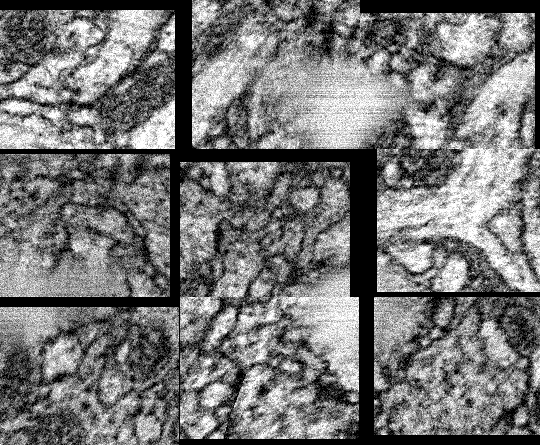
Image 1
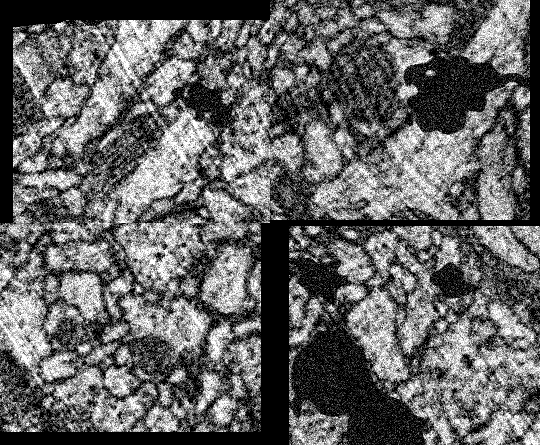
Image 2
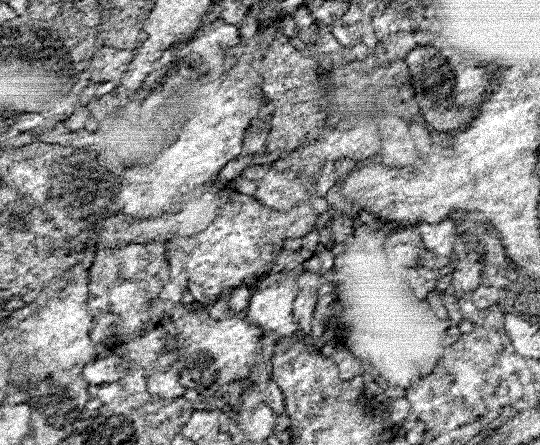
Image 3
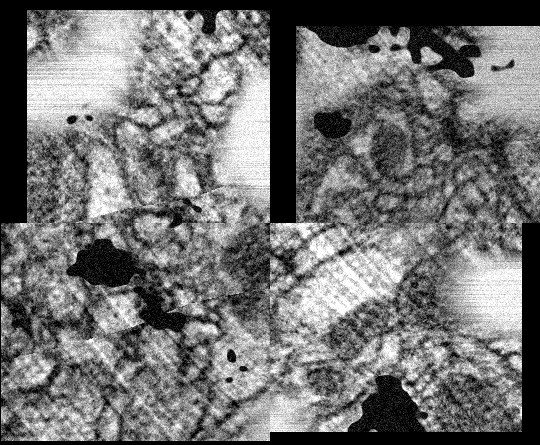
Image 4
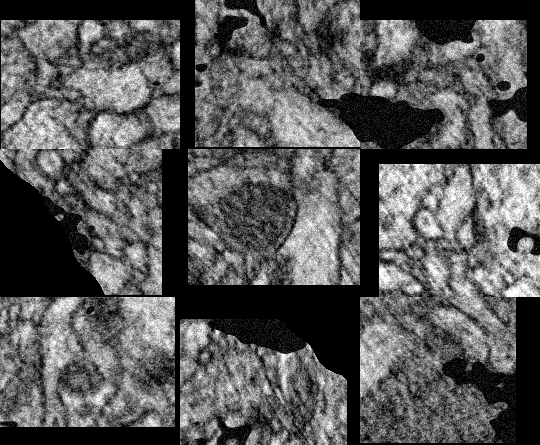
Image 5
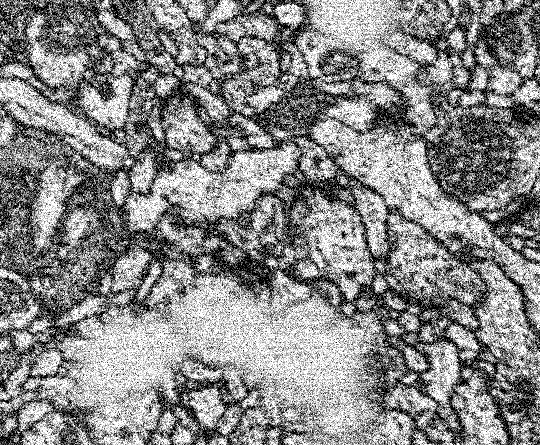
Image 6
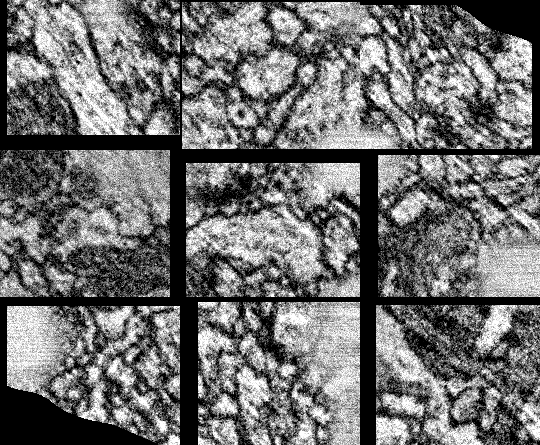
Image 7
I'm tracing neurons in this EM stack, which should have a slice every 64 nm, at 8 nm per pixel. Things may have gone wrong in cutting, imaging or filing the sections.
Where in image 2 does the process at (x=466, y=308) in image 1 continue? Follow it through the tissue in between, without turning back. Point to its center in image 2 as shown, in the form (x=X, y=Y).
(x=470, y=274)

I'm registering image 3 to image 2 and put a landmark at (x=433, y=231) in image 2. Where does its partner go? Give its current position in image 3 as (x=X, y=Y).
(x=459, y=235)

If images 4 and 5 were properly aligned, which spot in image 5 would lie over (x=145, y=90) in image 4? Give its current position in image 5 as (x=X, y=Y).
(x=488, y=279)

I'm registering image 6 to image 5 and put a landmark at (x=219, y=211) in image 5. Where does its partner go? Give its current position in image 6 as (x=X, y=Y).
(x=511, y=133)

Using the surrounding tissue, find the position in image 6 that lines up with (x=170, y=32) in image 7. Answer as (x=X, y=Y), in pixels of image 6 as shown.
(x=393, y=307)

